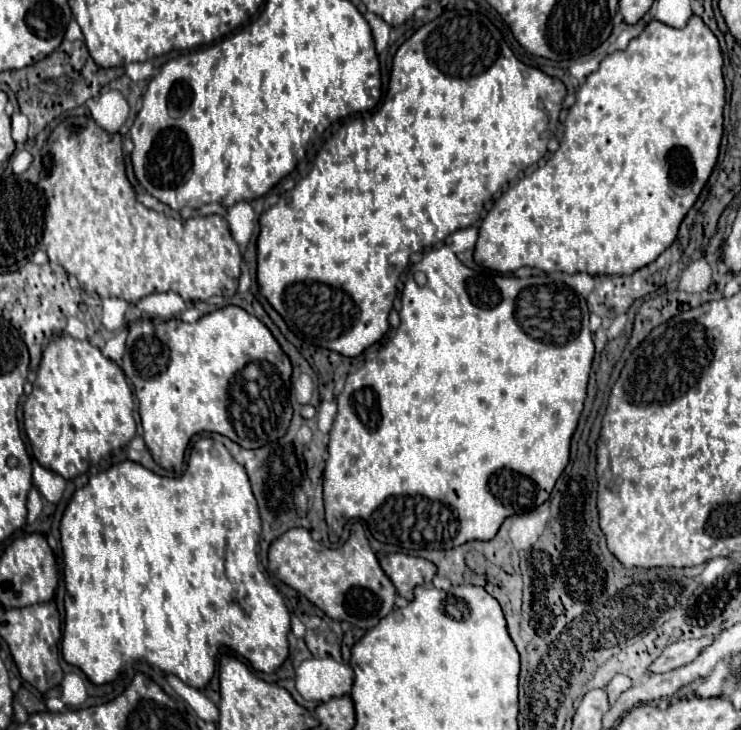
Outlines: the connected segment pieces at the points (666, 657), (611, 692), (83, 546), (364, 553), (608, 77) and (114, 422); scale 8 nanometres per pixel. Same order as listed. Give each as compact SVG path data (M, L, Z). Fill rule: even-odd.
M713 635L709 637L701 637L701 639L687 639L687 641L677 641L677 643L671 643L663 653L661 657L649 667L651 673L665 673L665 671L673 671L677 667L683 667L691 661L697 659L697 655L709 647L713 643Z
M615 675L615 677L611 679L611 683L605 687L605 691L607 691L607 695L609 695L609 703L613 705L613 703L617 701L617 697L619 697L625 689L629 689L629 685L631 685L631 679L629 679L627 675Z
M199 439L187 463L187 471L179 479L167 479L151 473L139 463L125 461L113 465L111 469L89 479L89 485L75 491L71 503L67 505L61 519L61 545L65 559L65 633L63 633L63 657L69 665L79 667L87 679L95 685L111 683L121 675L121 667L135 661L145 661L157 666L165 673L173 674L185 685L205 689L215 673L215 661L223 651L233 651L251 663L255 671L275 673L285 659L289 657L289 631L291 631L291 615L281 597L281 593L267 579L257 563L257 545L261 533L261 517L257 509L257 501L251 493L251 485L245 469L237 465L231 453L223 443L213 439Z
M354 523L341 549L327 549L313 541L307 529L289 529L269 547L269 573L303 593L327 617L347 621L363 631L373 629L395 607L397 589L381 569L362 523Z
M691 17L685 29L673 29L661 21L651 21L643 33L629 43L625 51L615 51L607 55L599 69L591 73L585 85L577 91L577 101L569 109L565 119L565 137L559 149L553 153L551 161L533 171L529 177L517 181L511 189L507 189L501 199L491 207L487 217L479 227L479 241L475 245L475 263L497 271L497 273L513 273L519 267L537 267L541 271L563 271L563 273L589 273L589 275L633 275L637 269L653 263L679 233L679 225L695 205L701 195L719 155L719 145L723 137L723 107L725 107L725 83L723 83L723 55L717 37L703 23L701 17Z
M59 335L43 351L43 361L37 371L37 381L33 385L27 403L23 405L25 413L25 433L29 437L31 449L39 465L61 475L63 479L75 479L89 471L91 465L99 465L115 449L123 449L135 437L137 425L133 419L133 393L123 375L123 371L113 365L97 347L89 341L79 341L69 335Z

